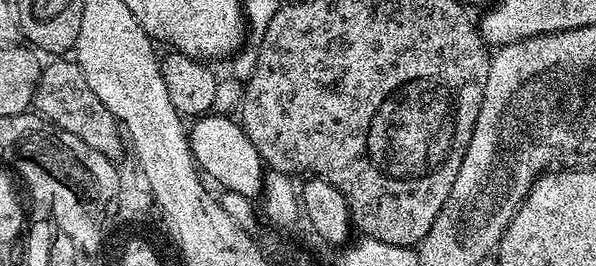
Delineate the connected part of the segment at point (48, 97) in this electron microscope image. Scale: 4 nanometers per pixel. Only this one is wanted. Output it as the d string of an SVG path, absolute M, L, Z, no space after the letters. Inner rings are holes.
M58 58L56 62L48 63L41 69L39 84L36 87L34 108L39 115L43 116L54 126L74 134L74 138L82 138L86 146L98 150L98 154L109 158L116 158L120 152L120 136L122 140L121 125L102 106L98 94L90 87L81 66L70 58Z

